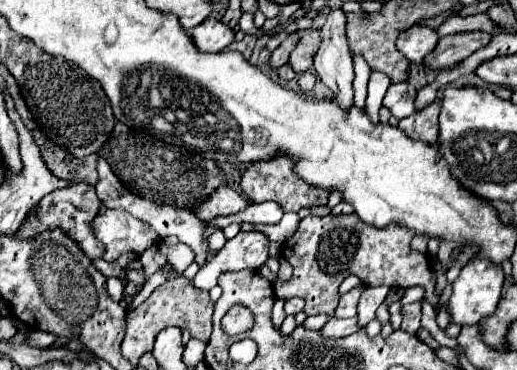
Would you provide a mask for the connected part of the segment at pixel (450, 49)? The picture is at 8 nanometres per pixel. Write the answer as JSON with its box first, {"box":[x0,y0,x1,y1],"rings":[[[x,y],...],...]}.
{"box":[425,31,491,69],"rings":[[[469,31],[469,33],[455,33],[439,39],[437,47],[427,55],[425,65],[435,69],[455,67],[459,61],[475,53],[477,49],[489,45],[491,35],[483,31]]]}

